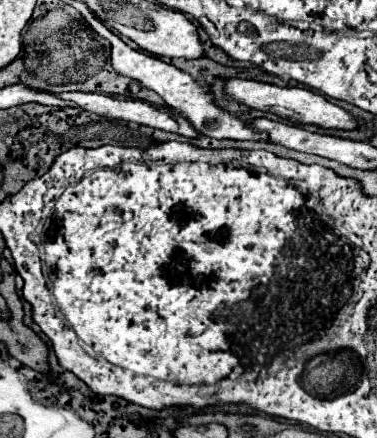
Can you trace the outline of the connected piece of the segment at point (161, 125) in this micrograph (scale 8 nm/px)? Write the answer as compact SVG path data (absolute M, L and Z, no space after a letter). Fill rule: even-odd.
M61 93L61 99L73 101L85 111L103 115L107 119L123 119L133 121L139 125L171 131L177 135L183 135L187 139L197 139L199 133L183 119L165 111L159 111L155 105L145 101L133 101L133 99L115 99L101 93Z

